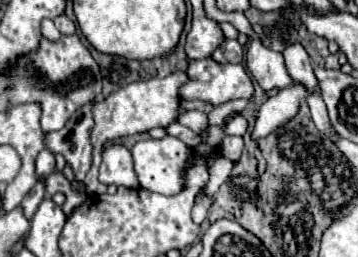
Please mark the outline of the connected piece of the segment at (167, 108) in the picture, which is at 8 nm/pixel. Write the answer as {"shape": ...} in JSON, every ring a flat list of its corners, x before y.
{"shape":[[173,72,165,78,151,78,143,82,133,82,117,92,109,94,103,102,93,104,93,118,95,128,91,130,91,144,93,144,93,166,87,172,85,186,87,194,105,194,107,186,98,180,99,167,102,162,103,148,107,142,119,140,123,136,133,136,141,132,149,132,153,128,167,128,169,124,177,122,179,118,179,86,189,82,187,72]]}

